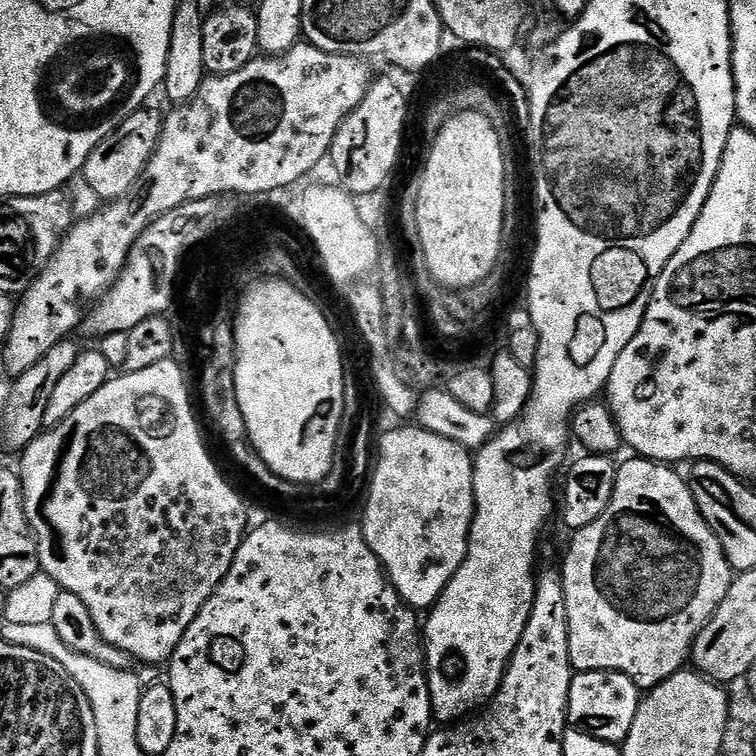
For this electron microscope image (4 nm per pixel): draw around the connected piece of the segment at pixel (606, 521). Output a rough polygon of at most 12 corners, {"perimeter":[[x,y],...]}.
{"perimeter":[[617,467],[562,571],[576,672],[689,663],[734,579],[675,467]]}

